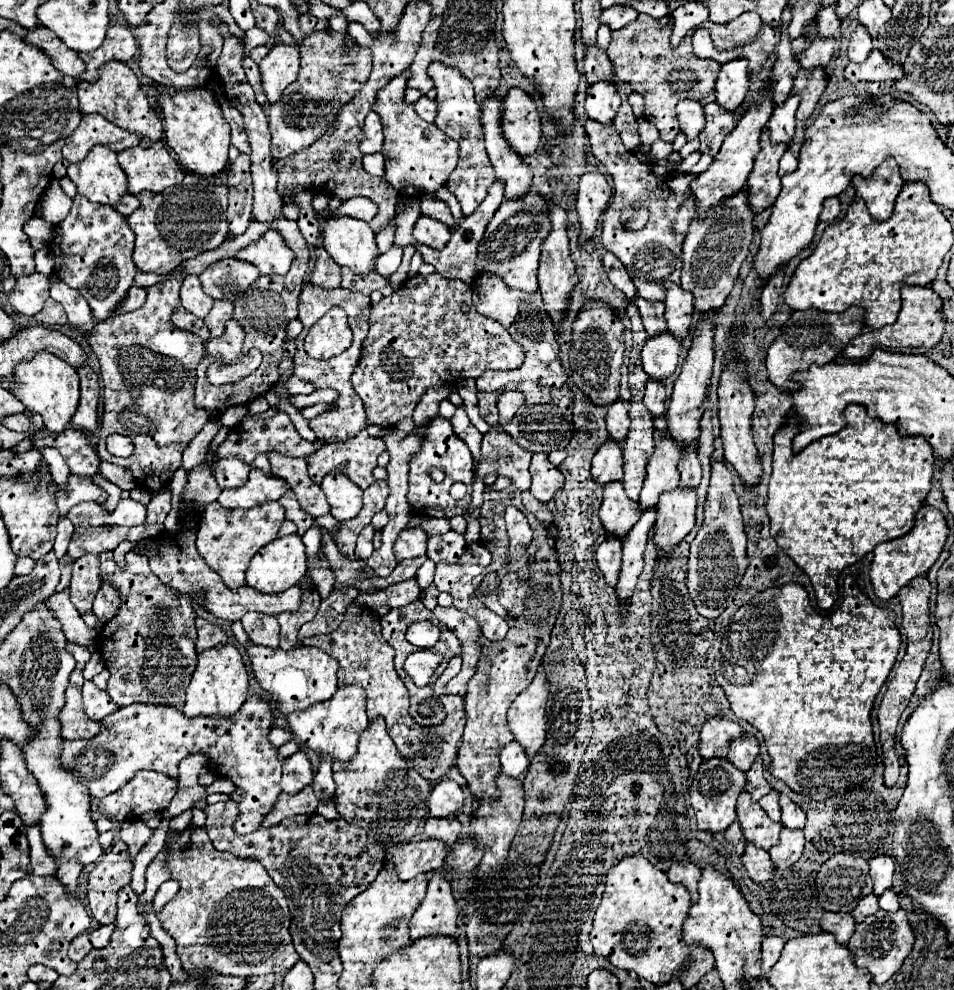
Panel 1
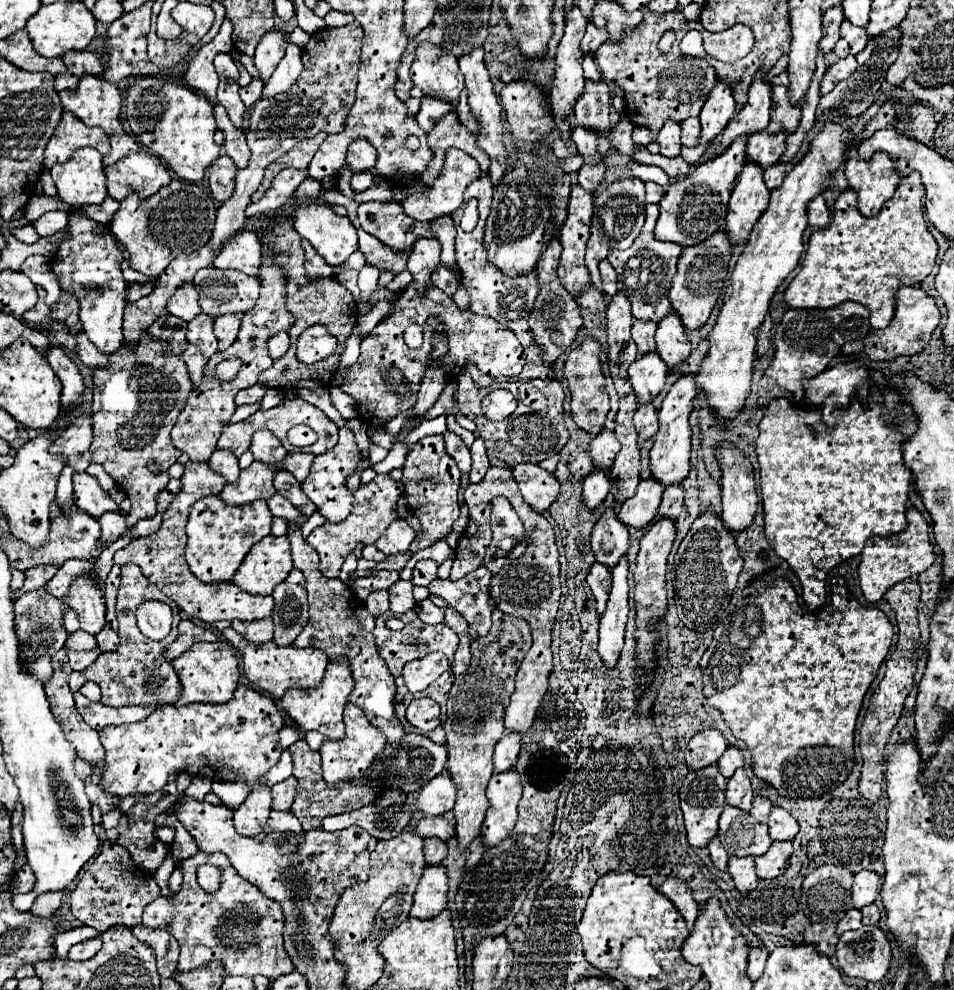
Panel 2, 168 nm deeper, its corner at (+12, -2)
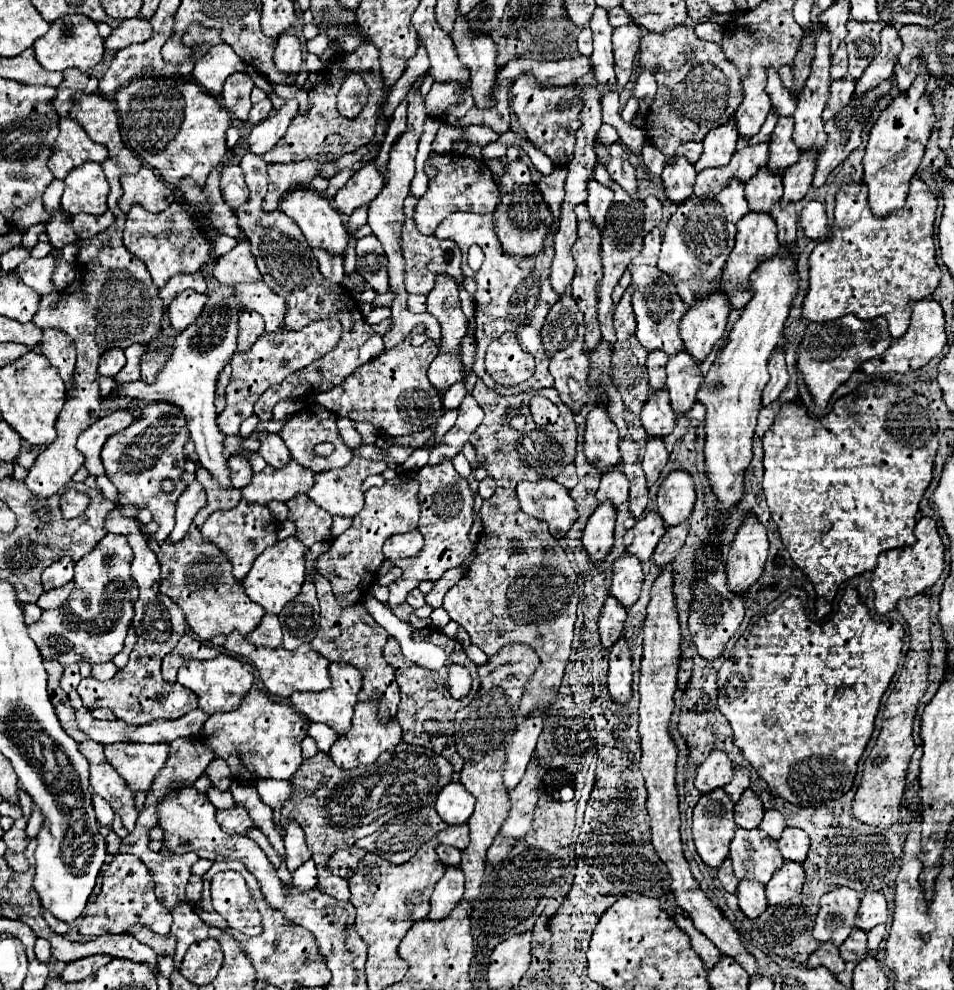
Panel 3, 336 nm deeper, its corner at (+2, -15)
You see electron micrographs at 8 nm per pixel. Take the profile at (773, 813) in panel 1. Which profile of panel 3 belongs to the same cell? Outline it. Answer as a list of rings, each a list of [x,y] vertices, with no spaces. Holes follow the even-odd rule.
[[[768,809],[764,813],[764,819],[760,823],[760,829],[764,833],[768,833],[772,839],[780,839],[780,833],[782,833],[784,827],[786,827],[786,821],[784,821],[784,817],[776,809]]]

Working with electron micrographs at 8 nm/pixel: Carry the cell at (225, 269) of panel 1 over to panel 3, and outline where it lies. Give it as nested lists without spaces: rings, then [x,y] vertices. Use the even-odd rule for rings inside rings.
[[[264,281],[250,285],[236,285],[234,299],[242,311],[258,311],[266,321],[266,331],[276,331],[286,315],[286,303]]]

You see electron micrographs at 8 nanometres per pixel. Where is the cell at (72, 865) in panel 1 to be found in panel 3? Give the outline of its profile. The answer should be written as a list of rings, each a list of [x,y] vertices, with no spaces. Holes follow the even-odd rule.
[[[36,939],[36,947],[34,947],[34,953],[36,953],[36,957],[40,959],[40,961],[48,961],[50,959],[50,943],[46,941],[46,939]]]

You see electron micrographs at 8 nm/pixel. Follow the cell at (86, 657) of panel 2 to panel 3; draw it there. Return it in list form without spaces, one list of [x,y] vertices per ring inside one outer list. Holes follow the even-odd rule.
[[[74,663],[74,665],[68,665],[66,669],[64,669],[64,675],[62,675],[62,687],[64,687],[64,691],[68,693],[68,691],[72,691],[72,689],[76,689],[78,687],[78,683],[80,683],[80,671],[78,671],[78,663]]]

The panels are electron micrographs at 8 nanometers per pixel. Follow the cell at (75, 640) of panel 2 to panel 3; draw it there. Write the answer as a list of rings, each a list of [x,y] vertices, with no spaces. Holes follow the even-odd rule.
[[[110,661],[110,663],[98,663],[98,665],[92,665],[92,677],[98,679],[98,681],[106,681],[106,679],[112,679],[116,675],[116,665]]]

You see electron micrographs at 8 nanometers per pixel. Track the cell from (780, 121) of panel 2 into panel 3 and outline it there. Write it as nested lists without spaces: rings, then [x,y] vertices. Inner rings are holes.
[[[778,117],[776,129],[770,139],[770,161],[768,161],[768,167],[776,173],[782,173],[786,167],[794,165],[800,159],[802,151],[794,145],[792,127],[794,127],[792,117]]]

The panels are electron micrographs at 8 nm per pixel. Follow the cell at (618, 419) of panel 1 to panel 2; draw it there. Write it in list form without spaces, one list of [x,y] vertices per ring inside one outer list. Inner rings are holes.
[[[602,430],[592,442],[590,442],[590,456],[592,456],[592,464],[596,470],[604,470],[608,472],[614,464],[614,458],[620,450],[620,442],[616,442],[614,432],[610,430]]]

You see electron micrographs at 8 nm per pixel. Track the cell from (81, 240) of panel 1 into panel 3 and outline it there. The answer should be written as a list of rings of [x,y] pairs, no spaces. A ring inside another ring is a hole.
[[[114,347],[106,353],[102,353],[102,359],[100,359],[100,365],[98,365],[98,371],[106,377],[114,377],[126,363],[126,357],[124,357],[124,349],[120,347]]]

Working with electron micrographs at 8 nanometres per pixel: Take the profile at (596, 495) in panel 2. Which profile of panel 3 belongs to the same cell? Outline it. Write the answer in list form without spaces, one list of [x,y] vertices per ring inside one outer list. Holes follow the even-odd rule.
[[[600,503],[586,523],[586,529],[582,533],[582,543],[596,565],[600,565],[600,561],[614,543],[612,541],[614,525],[616,525],[616,511],[614,507],[610,507],[610,503]]]

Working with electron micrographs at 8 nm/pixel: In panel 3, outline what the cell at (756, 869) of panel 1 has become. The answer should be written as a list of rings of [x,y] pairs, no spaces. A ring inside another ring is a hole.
[[[740,881],[738,889],[736,889],[736,895],[738,895],[738,905],[740,905],[740,909],[742,909],[744,915],[750,917],[750,919],[762,915],[762,913],[766,911],[766,907],[768,907],[768,901],[766,901],[762,883]]]

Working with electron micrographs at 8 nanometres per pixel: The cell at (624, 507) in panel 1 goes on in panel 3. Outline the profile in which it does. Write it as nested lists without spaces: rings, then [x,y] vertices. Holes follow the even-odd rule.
[[[624,555],[614,559],[612,563],[612,587],[610,593],[624,605],[630,607],[640,597],[644,573],[640,559],[634,559],[634,555]]]

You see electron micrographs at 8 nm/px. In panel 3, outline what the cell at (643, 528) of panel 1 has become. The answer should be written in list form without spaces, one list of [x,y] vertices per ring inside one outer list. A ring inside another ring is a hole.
[[[624,635],[610,649],[608,663],[608,691],[614,701],[626,703],[632,695],[632,653]]]

